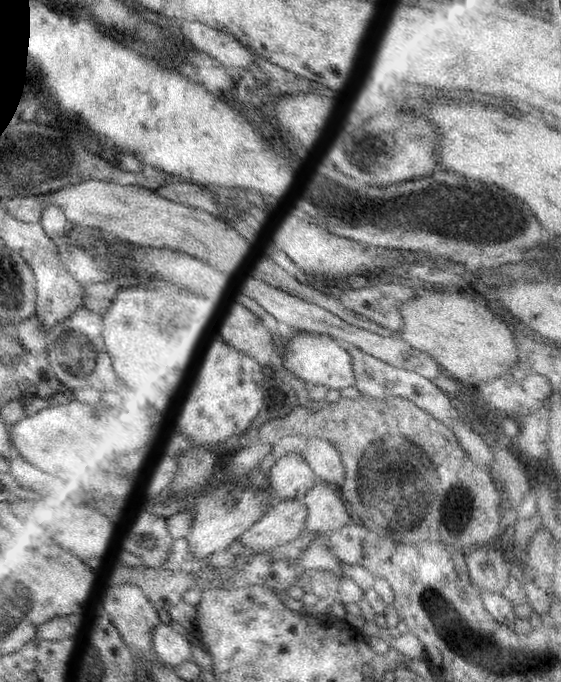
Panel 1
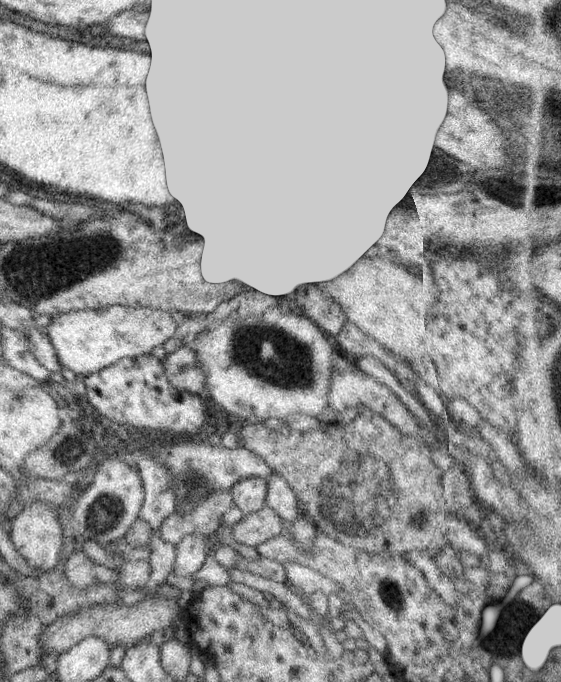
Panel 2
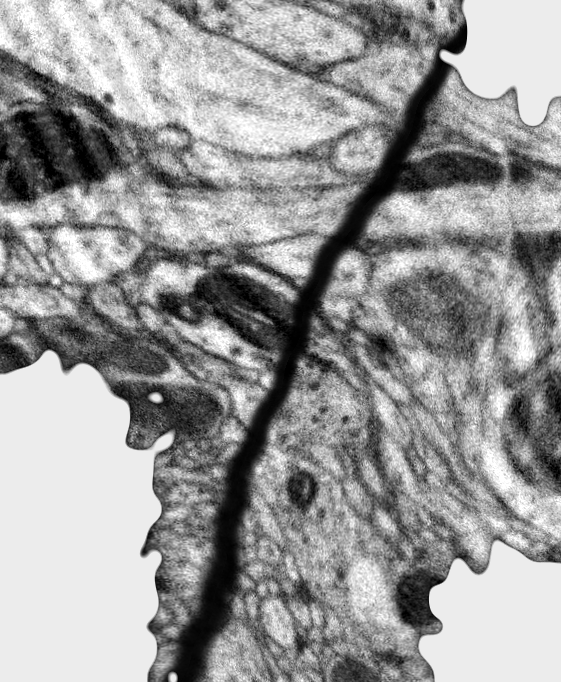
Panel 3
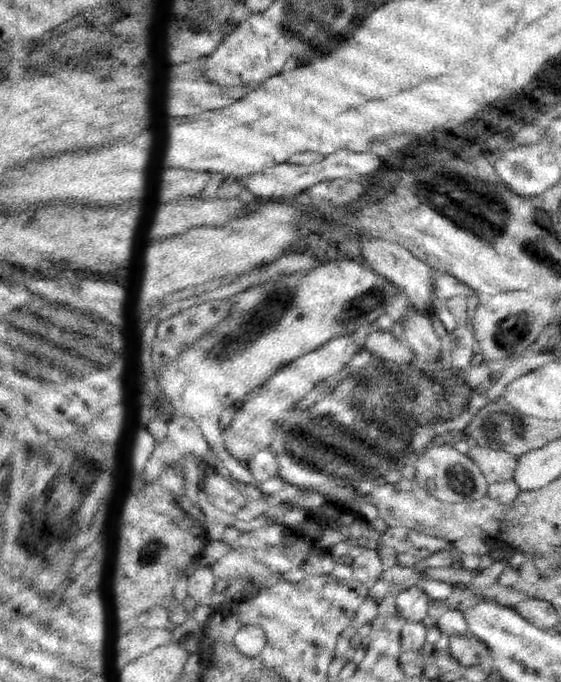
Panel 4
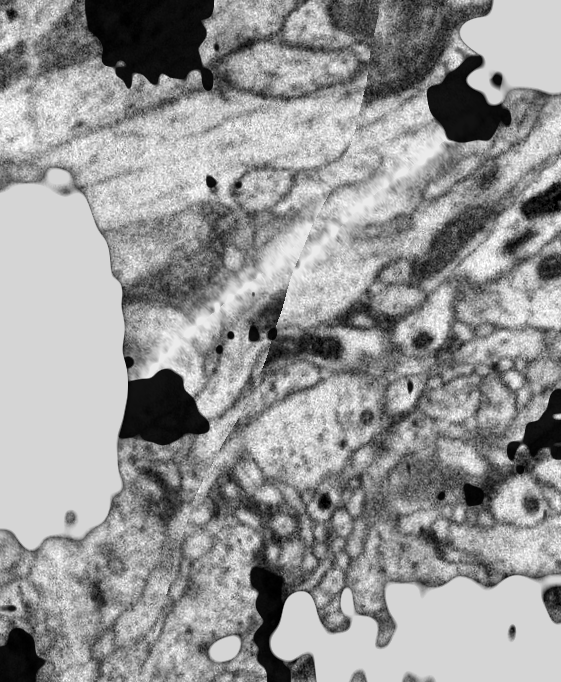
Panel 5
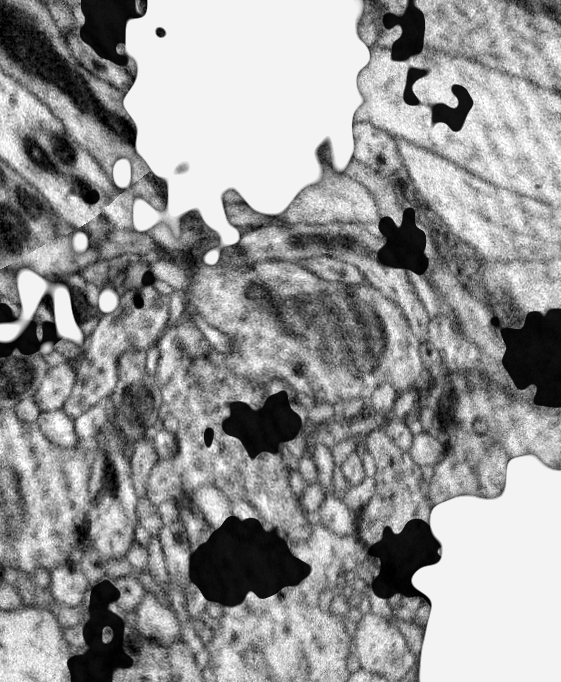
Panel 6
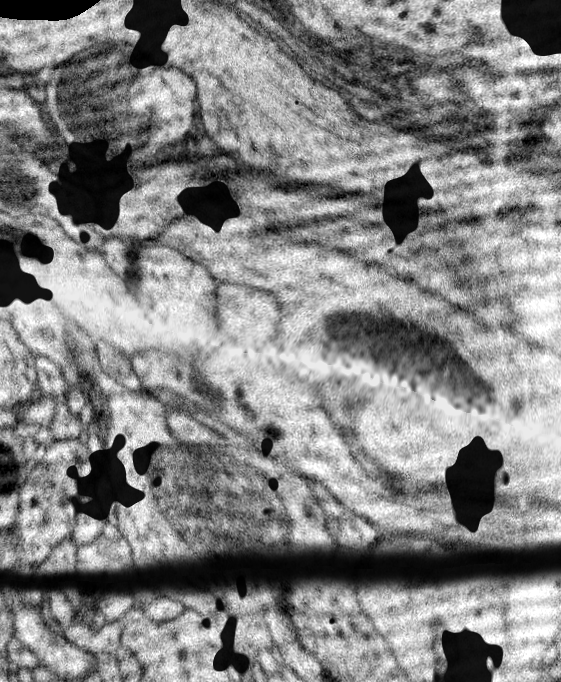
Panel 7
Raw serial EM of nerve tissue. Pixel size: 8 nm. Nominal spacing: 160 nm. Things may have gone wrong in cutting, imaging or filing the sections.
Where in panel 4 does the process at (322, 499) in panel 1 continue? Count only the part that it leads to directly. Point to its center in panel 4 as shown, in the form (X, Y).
(257, 415)

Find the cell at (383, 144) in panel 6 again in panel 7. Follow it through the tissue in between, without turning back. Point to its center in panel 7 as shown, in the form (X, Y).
(248, 316)

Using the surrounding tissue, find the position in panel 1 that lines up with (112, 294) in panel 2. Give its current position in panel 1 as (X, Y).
(194, 283)

